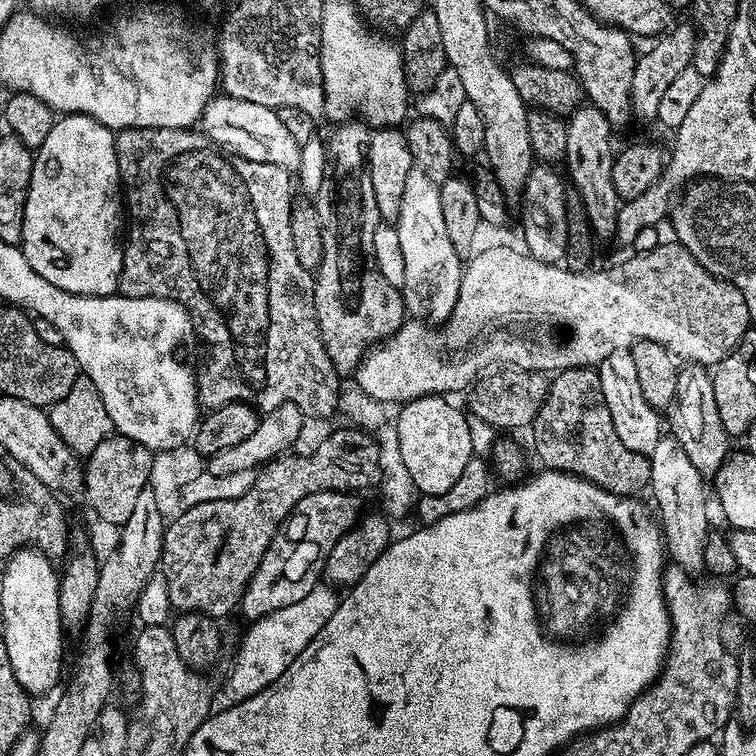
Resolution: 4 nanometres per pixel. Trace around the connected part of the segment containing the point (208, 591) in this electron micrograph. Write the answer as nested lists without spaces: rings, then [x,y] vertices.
[[[343,426],[338,432],[332,432],[309,456],[285,454],[276,457],[271,464],[265,464],[256,472],[256,481],[246,494],[240,498],[222,498],[222,502],[202,502],[181,511],[176,521],[169,523],[164,530],[164,545],[160,551],[159,571],[164,573],[168,583],[168,602],[177,613],[201,612],[213,618],[228,616],[237,611],[244,591],[248,589],[258,562],[266,554],[274,534],[289,514],[306,498],[315,492],[355,493],[355,488],[368,488],[379,485],[380,448],[375,435],[359,427]]]

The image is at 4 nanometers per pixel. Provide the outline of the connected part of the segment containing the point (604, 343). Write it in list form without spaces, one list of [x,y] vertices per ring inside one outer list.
[[[661,242],[656,249],[632,254],[629,260],[601,272],[573,272],[560,264],[542,262],[517,248],[488,248],[469,264],[467,261],[450,318],[439,327],[429,326],[423,320],[405,319],[400,329],[365,356],[354,373],[355,387],[382,403],[403,406],[423,396],[463,393],[493,366],[545,374],[568,368],[591,368],[614,351],[631,349],[637,340],[658,342],[681,361],[715,366],[728,356],[750,327],[746,298],[742,298],[740,291],[710,274],[675,242]]]

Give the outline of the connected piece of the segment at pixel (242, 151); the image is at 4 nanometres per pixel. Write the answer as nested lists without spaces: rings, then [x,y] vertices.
[[[220,94],[209,102],[198,124],[213,144],[233,157],[240,156],[241,161],[273,164],[289,170],[299,169],[301,144],[290,138],[290,133],[286,126],[282,126],[282,118],[278,118],[274,108],[254,105],[252,102]]]

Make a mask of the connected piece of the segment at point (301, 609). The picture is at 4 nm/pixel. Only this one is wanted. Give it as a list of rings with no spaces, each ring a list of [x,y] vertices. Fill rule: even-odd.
[[[317,586],[302,598],[302,602],[294,602],[290,606],[282,606],[280,610],[274,610],[269,616],[263,616],[261,620],[249,623],[248,633],[236,652],[236,661],[228,672],[228,692],[233,701],[245,700],[254,694],[258,694],[266,686],[270,686],[284,671],[298,658],[298,654],[304,652],[305,646],[313,640],[330,622],[330,618],[336,612],[338,596],[331,587]]]

